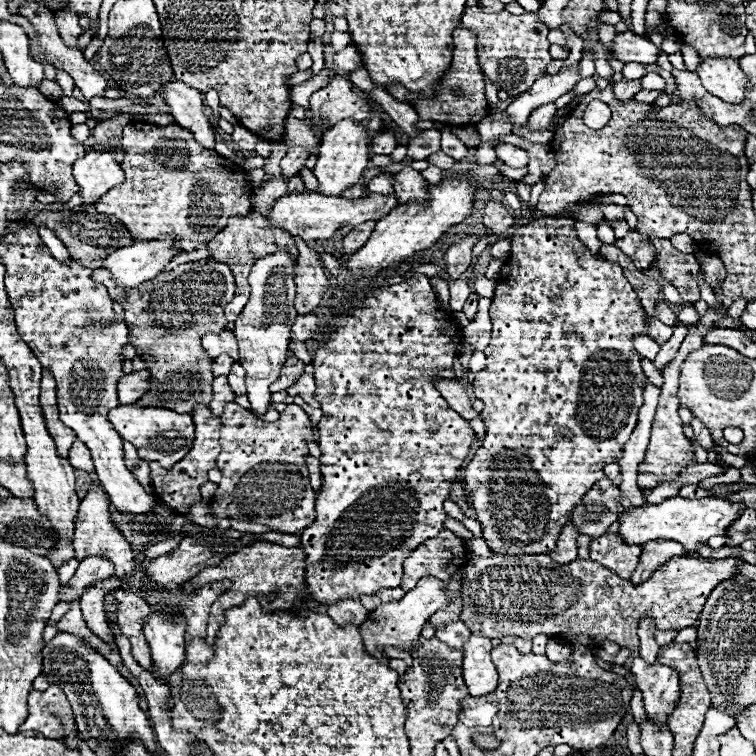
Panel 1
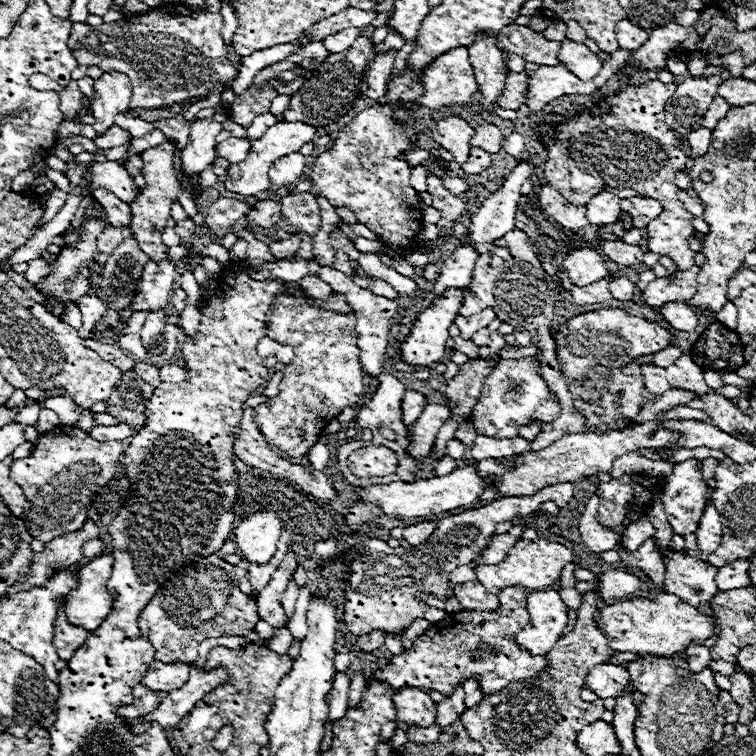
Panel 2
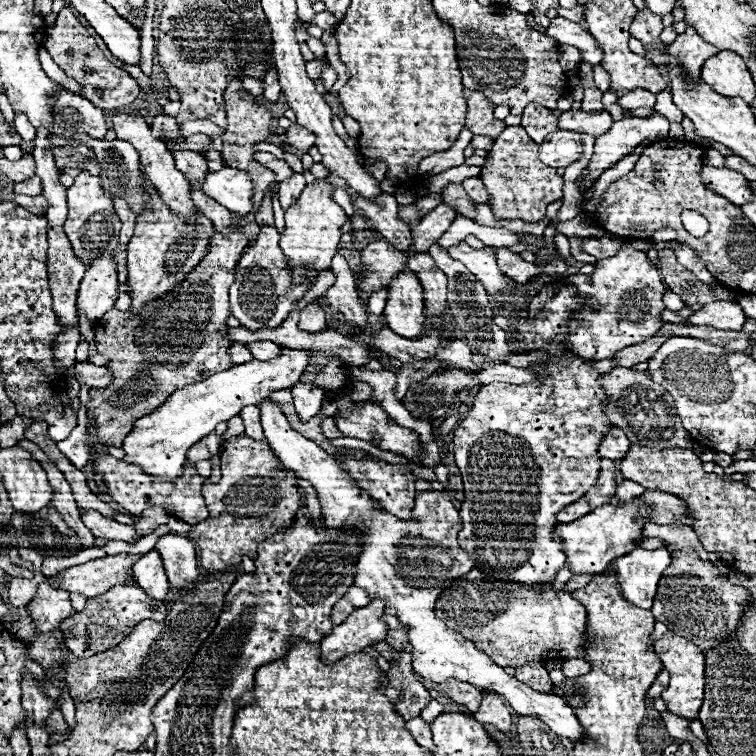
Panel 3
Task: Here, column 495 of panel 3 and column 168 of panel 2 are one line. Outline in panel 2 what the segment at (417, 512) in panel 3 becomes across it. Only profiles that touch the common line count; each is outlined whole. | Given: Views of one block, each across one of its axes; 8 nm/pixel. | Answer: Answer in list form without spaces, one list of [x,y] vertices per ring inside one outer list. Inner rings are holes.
[[[154,660],[148,666],[148,672],[142,680],[148,688],[154,692],[170,692],[174,688],[182,688],[188,680],[188,664],[184,662],[174,662],[174,664],[164,664],[160,660]]]

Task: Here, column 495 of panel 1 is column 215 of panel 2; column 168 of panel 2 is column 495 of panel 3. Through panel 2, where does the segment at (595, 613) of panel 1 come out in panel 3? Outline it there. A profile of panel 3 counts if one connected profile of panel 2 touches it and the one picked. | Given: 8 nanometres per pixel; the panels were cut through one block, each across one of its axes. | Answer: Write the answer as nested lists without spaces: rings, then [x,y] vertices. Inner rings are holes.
[[[474,568],[454,580],[436,602],[436,616],[454,628],[496,664],[526,666],[530,662],[582,658],[586,654],[586,608],[568,590],[554,590],[554,580],[542,586],[522,586]]]

